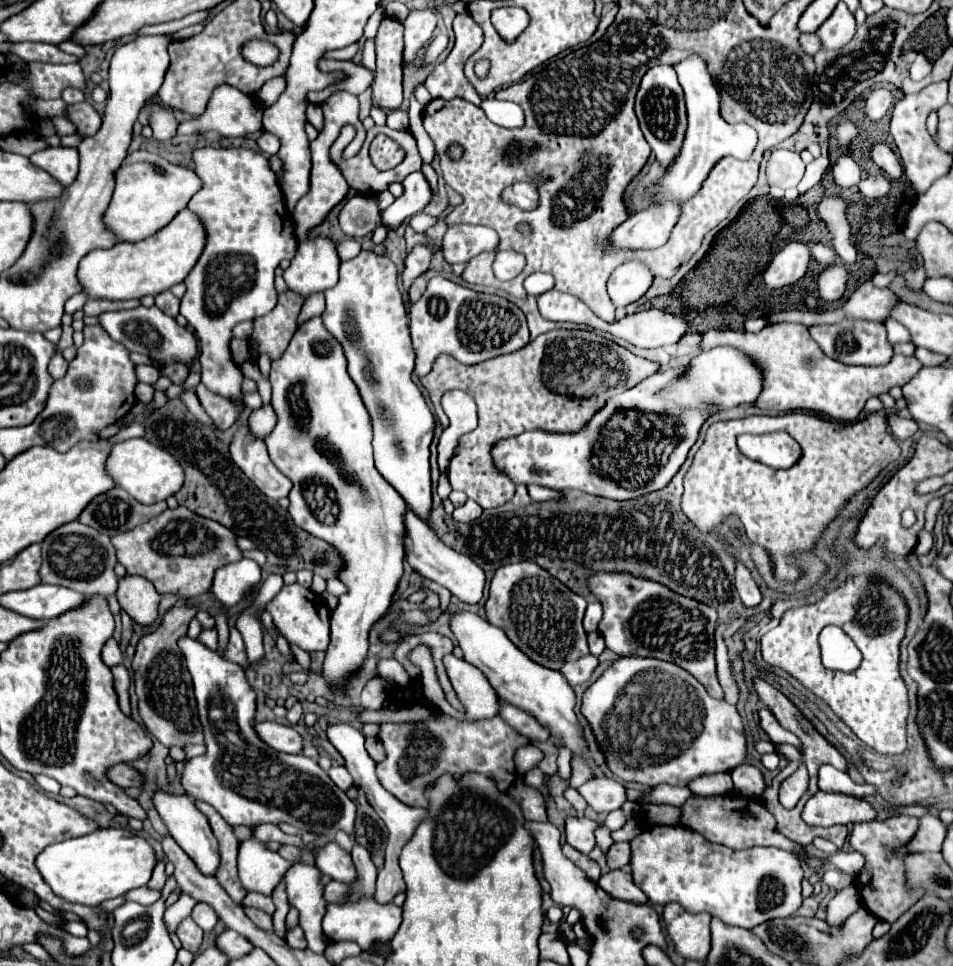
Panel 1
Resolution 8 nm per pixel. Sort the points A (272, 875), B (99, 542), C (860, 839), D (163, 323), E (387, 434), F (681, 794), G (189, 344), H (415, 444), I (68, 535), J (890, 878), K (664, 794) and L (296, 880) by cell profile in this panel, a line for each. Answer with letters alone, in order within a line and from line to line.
A
B I
C J
D G
E H
F K
L

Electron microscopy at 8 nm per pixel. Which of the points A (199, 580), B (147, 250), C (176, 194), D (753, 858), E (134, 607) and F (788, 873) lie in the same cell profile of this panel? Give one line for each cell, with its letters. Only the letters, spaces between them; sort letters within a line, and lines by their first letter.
A
B
C
D F
E

